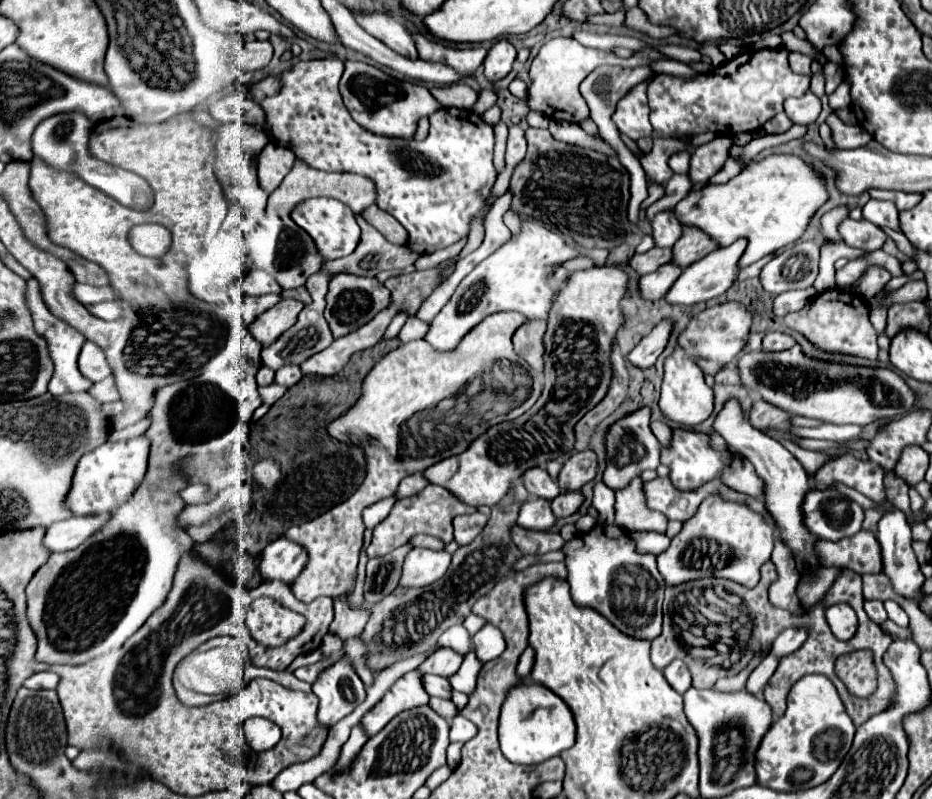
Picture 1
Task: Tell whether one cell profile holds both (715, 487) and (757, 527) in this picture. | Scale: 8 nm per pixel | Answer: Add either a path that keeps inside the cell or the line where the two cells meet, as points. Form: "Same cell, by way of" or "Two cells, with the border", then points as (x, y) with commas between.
Two cells, with the border (703, 503), (707, 498), (716, 496), (724, 501), (747, 505), (751, 510), (758, 512), (759, 515), (763, 515), (765, 520), (772, 522)

